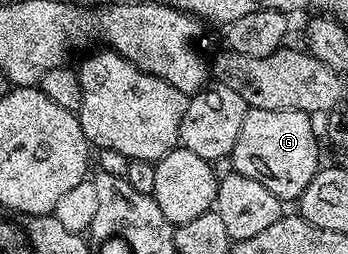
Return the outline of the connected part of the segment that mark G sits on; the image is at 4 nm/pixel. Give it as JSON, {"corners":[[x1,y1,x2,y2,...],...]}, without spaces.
{"corners":[[248,108,246,121,242,121,242,130,238,133,238,141,234,141,231,154,234,171,242,173,242,177,262,181,262,185,266,185,266,189,282,201,299,200,306,185,314,181,322,166,312,119,313,116,307,111]]}

